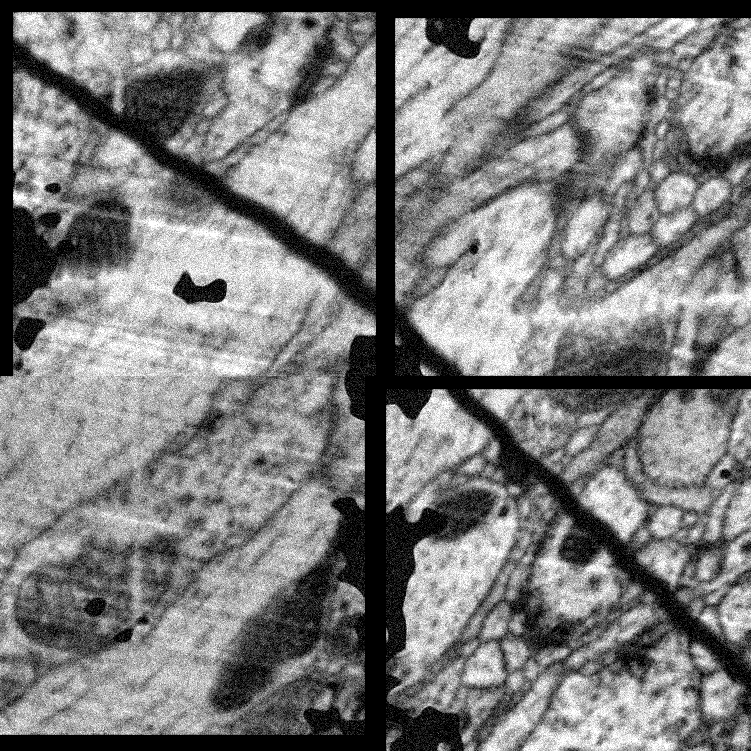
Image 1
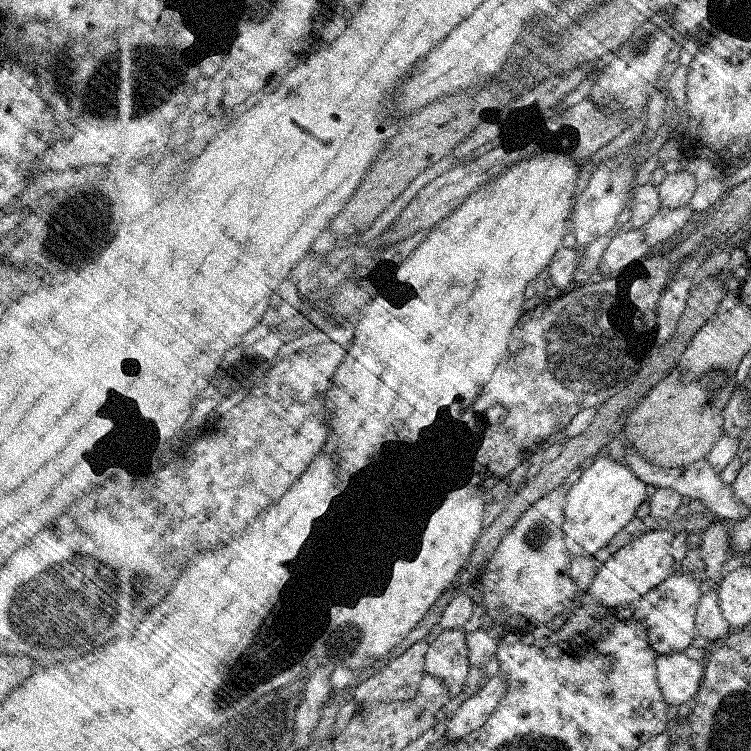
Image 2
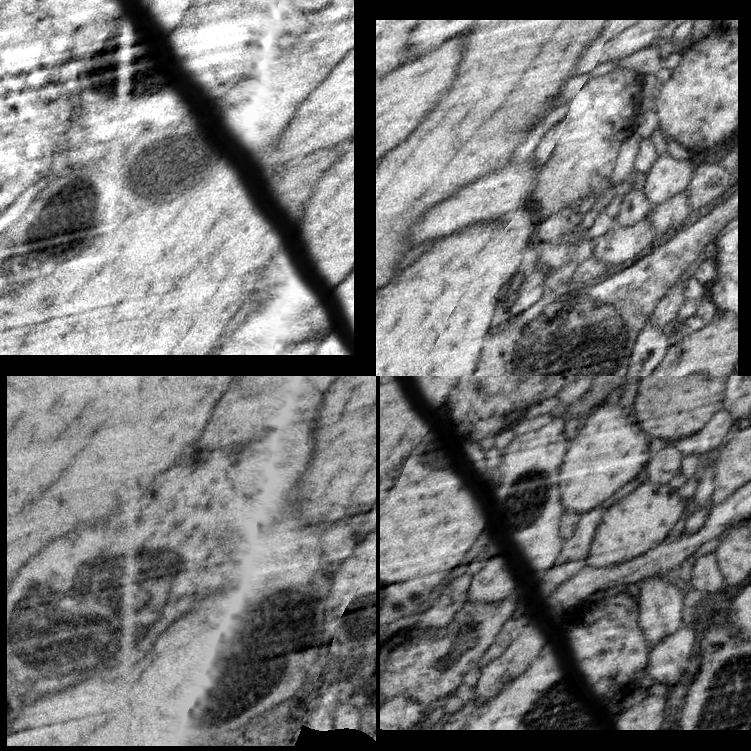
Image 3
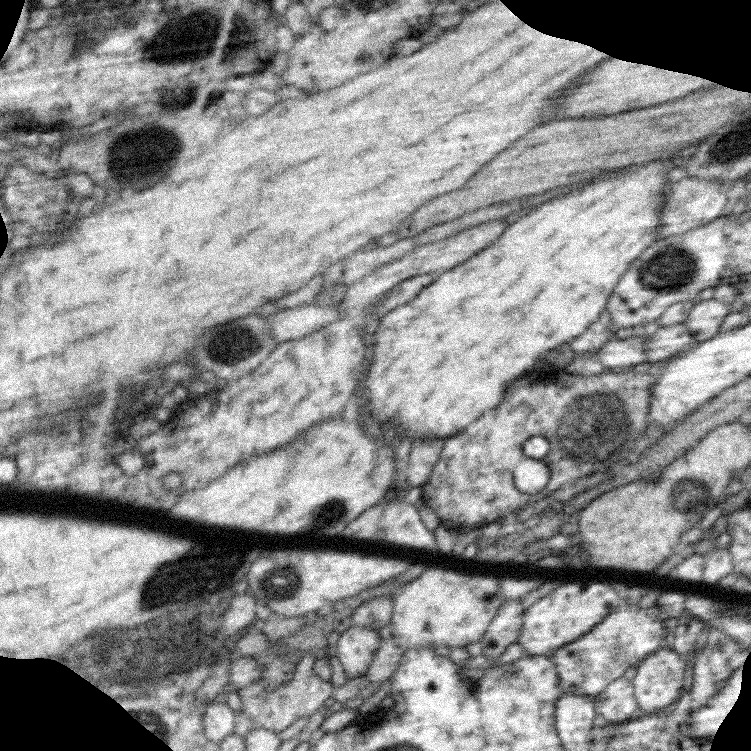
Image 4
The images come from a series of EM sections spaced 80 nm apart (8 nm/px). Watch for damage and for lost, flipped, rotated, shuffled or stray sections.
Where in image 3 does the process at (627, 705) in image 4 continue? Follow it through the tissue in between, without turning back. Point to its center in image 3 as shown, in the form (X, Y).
(707, 576)

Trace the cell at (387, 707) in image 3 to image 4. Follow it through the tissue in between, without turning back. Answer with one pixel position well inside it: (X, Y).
(264, 749)

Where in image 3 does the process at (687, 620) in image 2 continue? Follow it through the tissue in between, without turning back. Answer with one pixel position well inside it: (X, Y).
(663, 604)

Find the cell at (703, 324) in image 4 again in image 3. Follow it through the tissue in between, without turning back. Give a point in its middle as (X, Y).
(668, 176)

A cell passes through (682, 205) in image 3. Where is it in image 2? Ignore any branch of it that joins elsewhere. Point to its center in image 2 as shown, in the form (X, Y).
(668, 223)

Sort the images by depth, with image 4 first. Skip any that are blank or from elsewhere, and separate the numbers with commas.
4, 2, 1, 3

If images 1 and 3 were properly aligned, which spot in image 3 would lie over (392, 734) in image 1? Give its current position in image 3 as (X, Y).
(389, 660)

